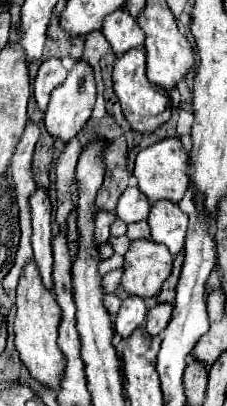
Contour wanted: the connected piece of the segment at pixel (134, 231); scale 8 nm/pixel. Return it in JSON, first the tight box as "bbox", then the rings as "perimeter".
{"bbox":[127,220,149,238],"perimeter":[[[147,220],[137,222],[137,224],[129,224],[127,226],[127,238],[149,238],[149,224],[147,224]]]}

